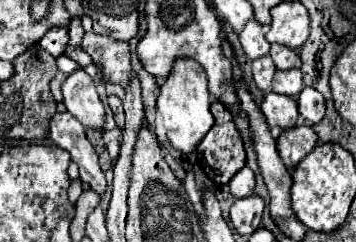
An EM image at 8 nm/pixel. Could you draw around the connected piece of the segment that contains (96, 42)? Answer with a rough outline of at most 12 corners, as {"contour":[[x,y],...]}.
{"contour":[[85,32],[81,49],[103,81],[131,85],[129,45]]}

